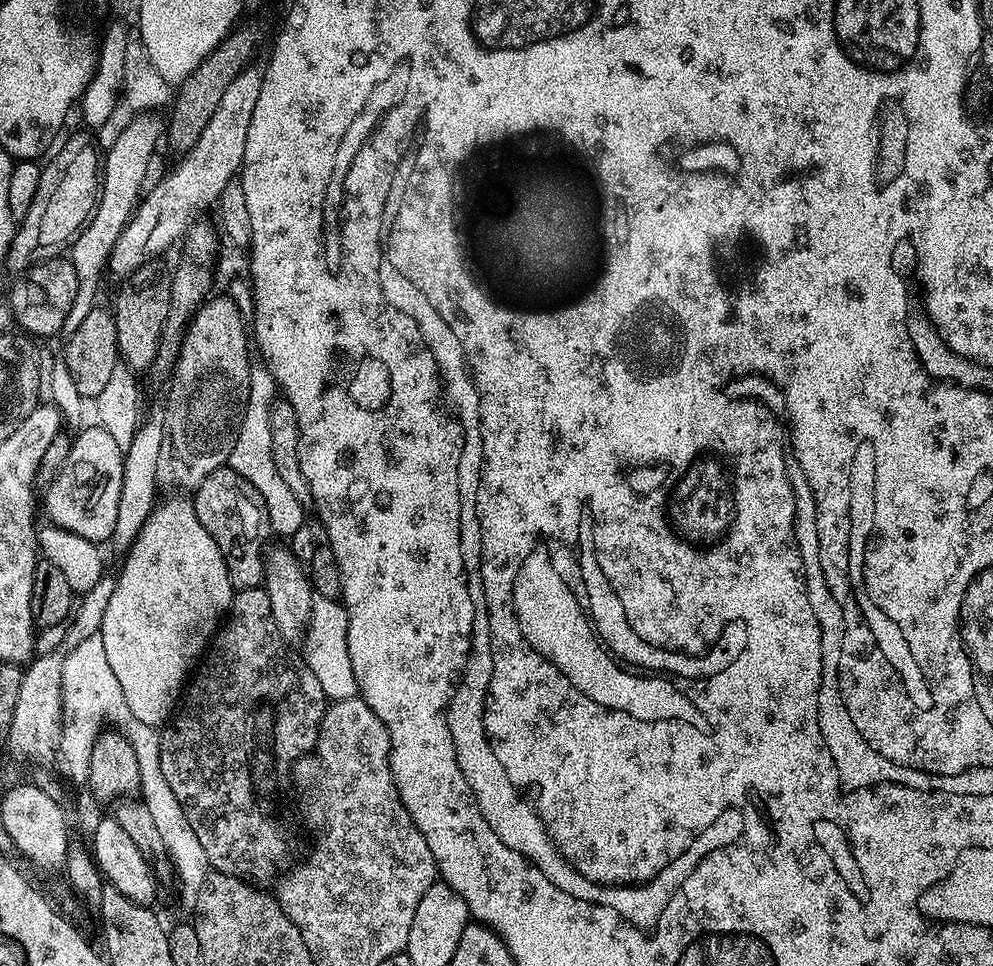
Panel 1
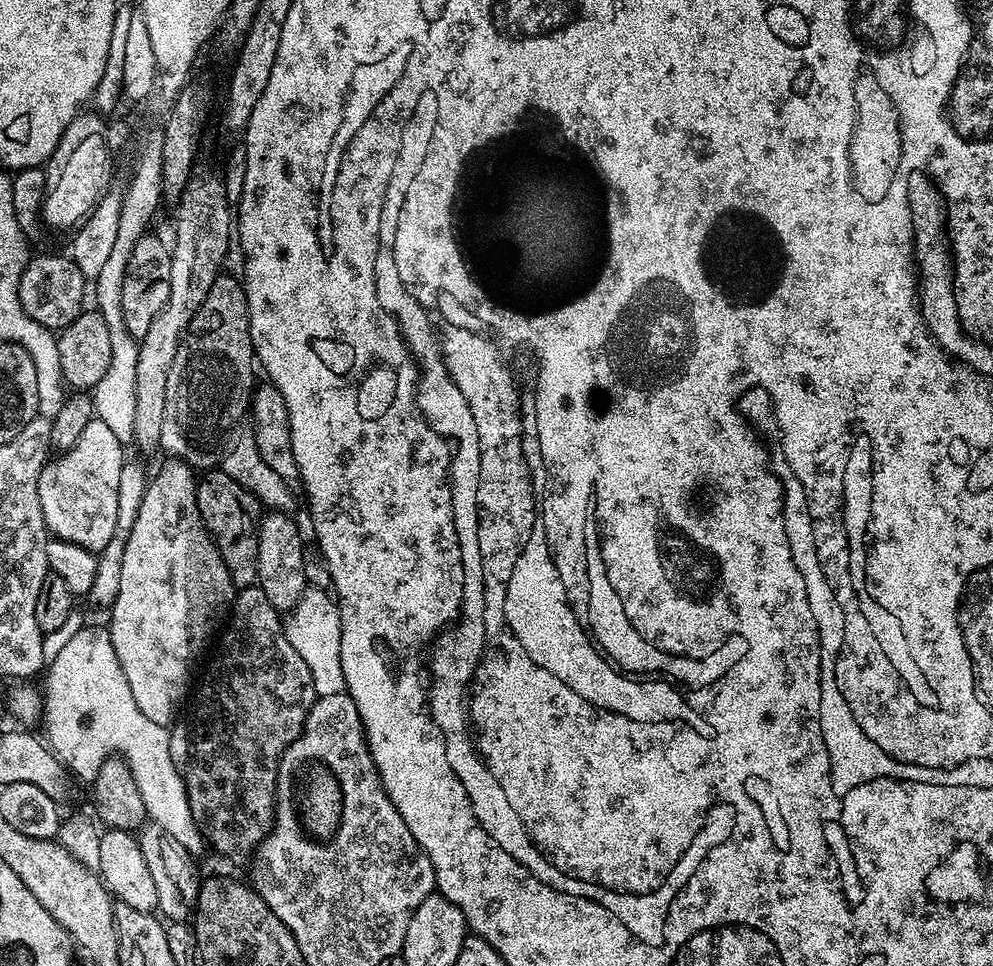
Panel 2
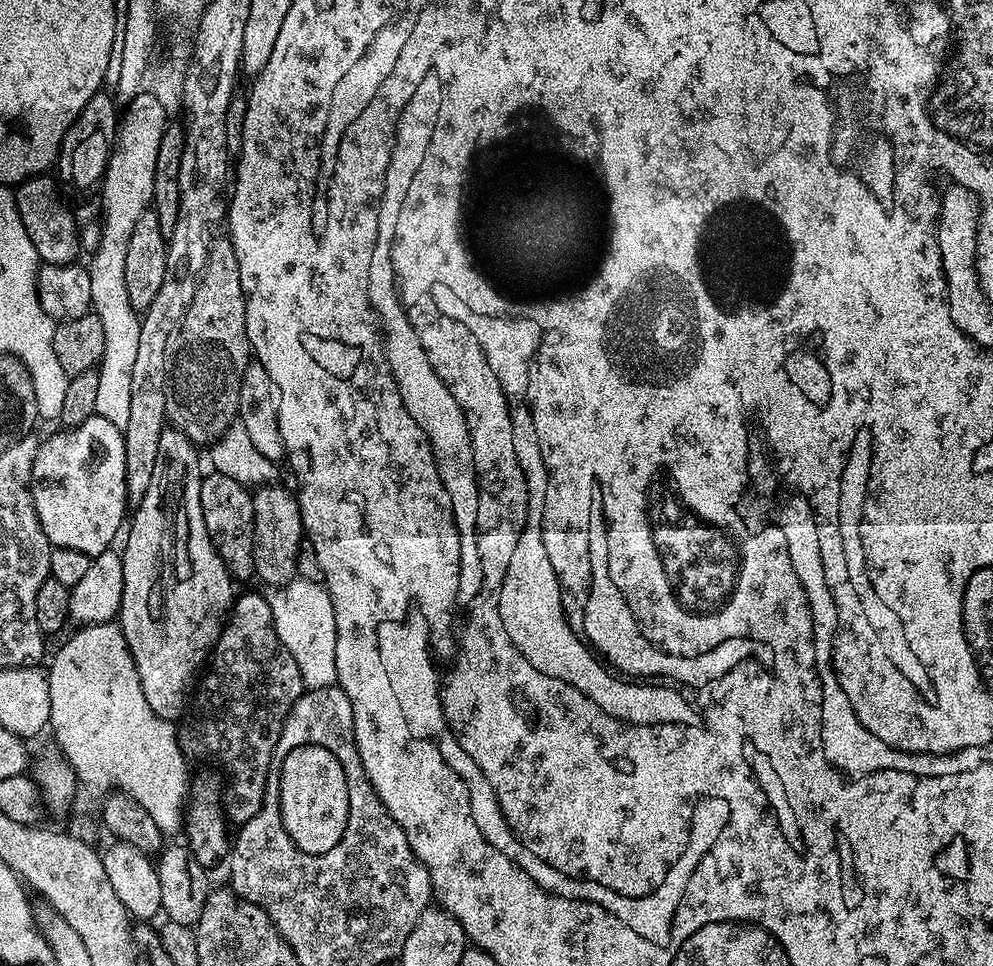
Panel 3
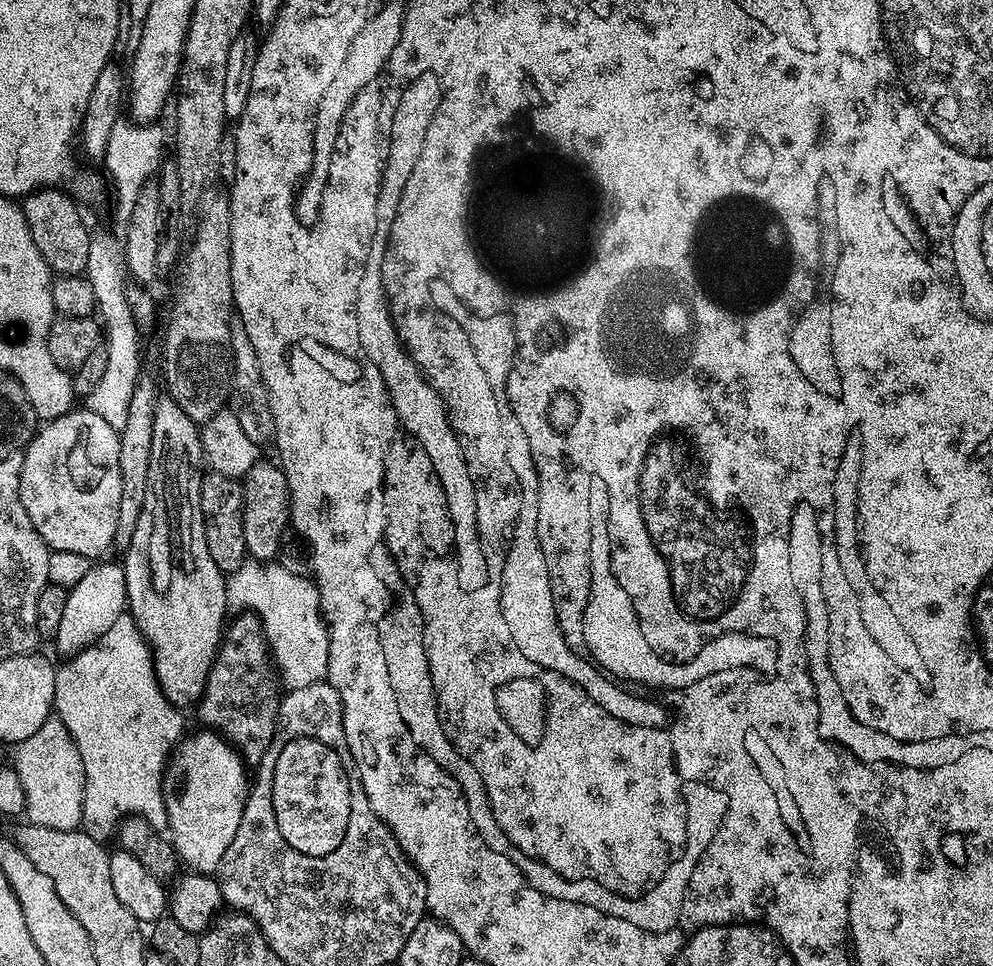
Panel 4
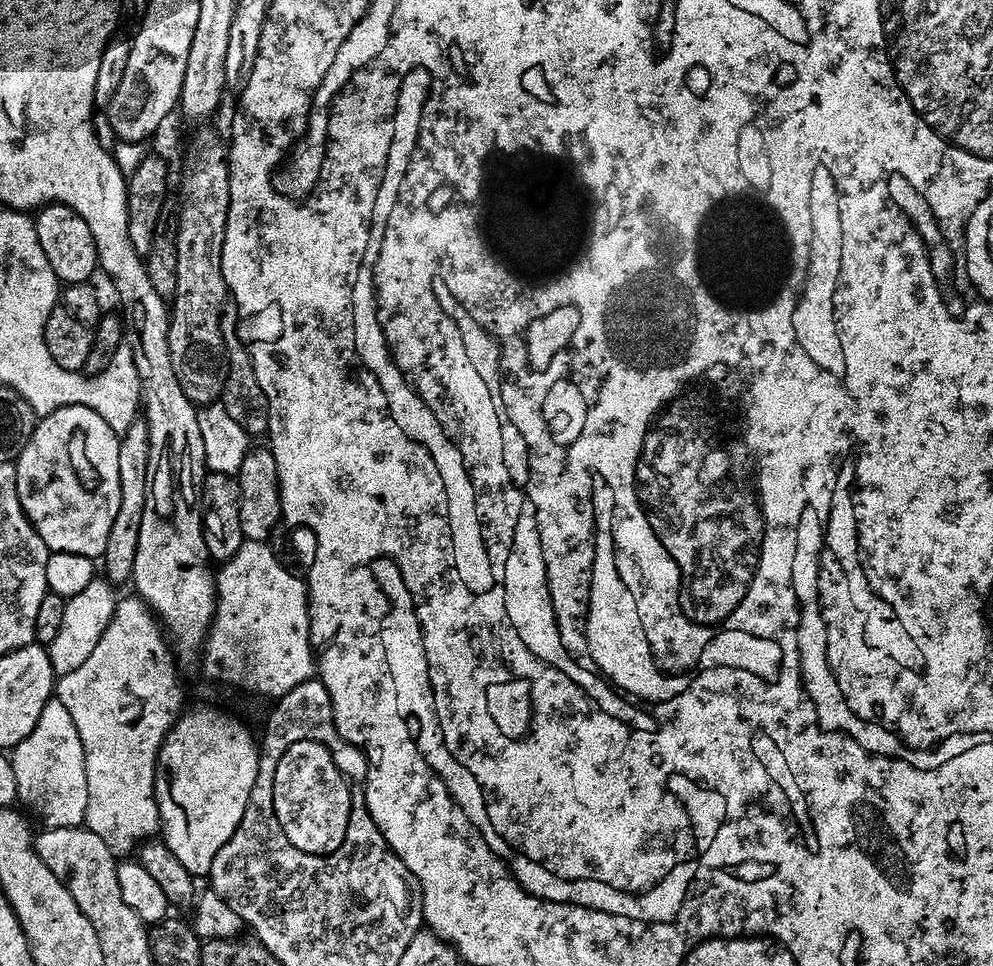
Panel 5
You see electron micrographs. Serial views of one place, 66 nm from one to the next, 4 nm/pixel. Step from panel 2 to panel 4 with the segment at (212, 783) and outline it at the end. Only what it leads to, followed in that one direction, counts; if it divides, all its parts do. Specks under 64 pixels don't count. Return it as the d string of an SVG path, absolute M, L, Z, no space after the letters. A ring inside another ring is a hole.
M251 610L241 611L237 616L240 617L233 624L231 621L227 625L194 712L200 715L205 729L219 732L240 753L245 765L258 766L276 733L282 684L260 617Z

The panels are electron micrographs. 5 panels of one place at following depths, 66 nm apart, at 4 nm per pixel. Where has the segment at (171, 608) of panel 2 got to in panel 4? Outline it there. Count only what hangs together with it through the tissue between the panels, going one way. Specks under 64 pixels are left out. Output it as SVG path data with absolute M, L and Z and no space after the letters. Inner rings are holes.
M161 395L154 410L154 442L150 445L150 478L146 490L146 502L142 502L142 514L138 514L138 522L134 526L134 534L130 538L130 546L123 553L122 565L125 572L125 594L127 596L127 611L132 621L138 626L138 630L144 635L144 640L152 650L152 665L156 671L156 680L160 683L160 689L173 708L181 710L191 709L199 701L200 695L208 681L208 671L212 669L212 662L216 659L216 653L220 650L220 641L226 631L226 619L224 615L230 612L228 602L228 582L225 573L214 566L214 558L210 558L210 546L206 546L206 530L204 519L200 509L200 478L205 467L204 448L200 445L200 428L190 418L186 418L181 408L172 401L172 397Z

